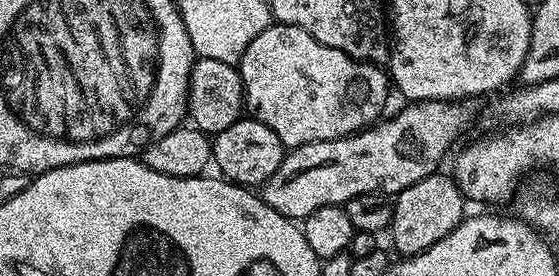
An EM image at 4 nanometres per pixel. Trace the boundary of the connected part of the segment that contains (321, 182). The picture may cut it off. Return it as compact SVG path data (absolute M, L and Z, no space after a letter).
M448 99L413 101L398 115L382 118L356 135L294 147L259 194L271 209L294 221L305 220L315 209L342 206L360 195L396 197L407 185L423 181L423 177L440 168L437 166L444 161L453 142L477 115L471 104Z

